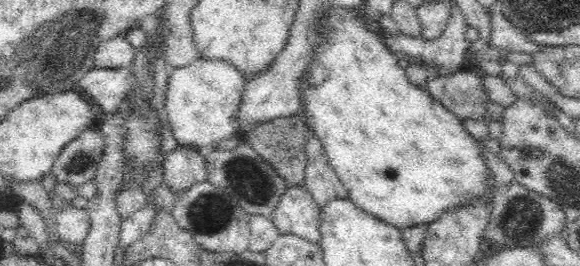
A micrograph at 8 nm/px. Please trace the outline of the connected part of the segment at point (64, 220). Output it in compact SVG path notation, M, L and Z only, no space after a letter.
M72 206L55 213L57 236L73 245L82 245L90 230L87 209L76 209Z

